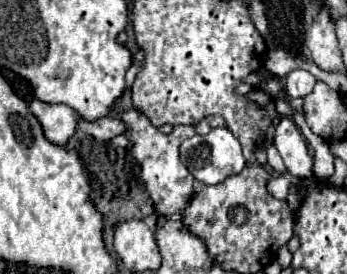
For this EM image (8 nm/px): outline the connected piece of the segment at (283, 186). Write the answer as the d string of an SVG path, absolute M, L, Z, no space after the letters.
M290 174L274 176L274 178L270 178L270 182L266 182L266 190L268 190L274 198L278 198L278 200L286 200L290 184L296 184L296 182L300 182L300 178L294 178L294 176L290 176Z

